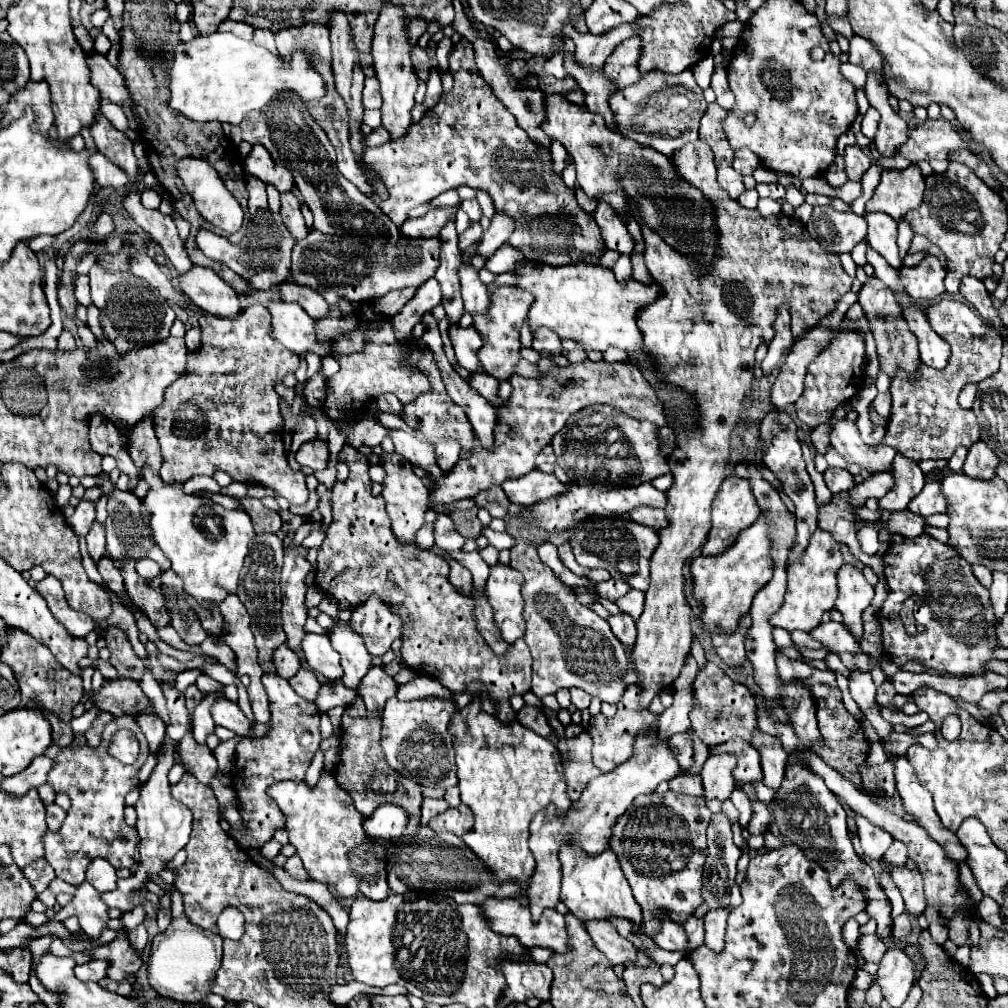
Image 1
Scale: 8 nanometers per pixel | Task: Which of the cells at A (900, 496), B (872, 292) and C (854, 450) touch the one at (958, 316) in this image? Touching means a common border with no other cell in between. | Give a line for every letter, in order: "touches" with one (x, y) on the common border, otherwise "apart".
A: touches (906, 456)
B: touches (903, 370)
C: touches (889, 446)

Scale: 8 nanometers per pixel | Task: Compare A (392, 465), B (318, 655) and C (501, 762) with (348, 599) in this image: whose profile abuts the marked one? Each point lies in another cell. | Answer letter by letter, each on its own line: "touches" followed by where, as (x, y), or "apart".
A: touches (390, 523)
B: apart
C: touches (503, 721)

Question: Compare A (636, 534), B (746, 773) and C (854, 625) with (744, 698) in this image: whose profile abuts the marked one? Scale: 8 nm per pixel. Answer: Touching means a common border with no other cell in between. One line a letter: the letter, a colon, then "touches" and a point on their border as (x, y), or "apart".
A: apart
B: touches (728, 740)
C: apart

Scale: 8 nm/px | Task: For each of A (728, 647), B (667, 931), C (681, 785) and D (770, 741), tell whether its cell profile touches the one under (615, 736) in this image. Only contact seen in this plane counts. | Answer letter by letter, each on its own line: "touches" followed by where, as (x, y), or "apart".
A: apart
B: apart
C: apart
D: apart

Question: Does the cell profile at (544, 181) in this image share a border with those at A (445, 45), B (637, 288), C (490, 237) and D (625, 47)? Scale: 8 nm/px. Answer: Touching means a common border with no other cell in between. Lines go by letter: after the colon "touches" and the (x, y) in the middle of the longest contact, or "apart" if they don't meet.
A: touches (448, 55)
B: touches (562, 264)
C: touches (511, 220)
D: apart

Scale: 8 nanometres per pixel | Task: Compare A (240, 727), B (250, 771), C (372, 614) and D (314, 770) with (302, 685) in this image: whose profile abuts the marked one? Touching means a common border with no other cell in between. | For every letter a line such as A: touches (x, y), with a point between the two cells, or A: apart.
A: apart
B: touches (298, 694)
C: apart
D: apart

